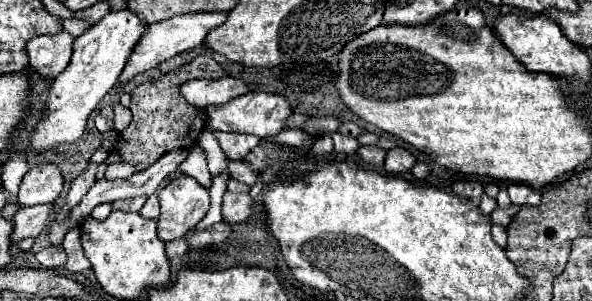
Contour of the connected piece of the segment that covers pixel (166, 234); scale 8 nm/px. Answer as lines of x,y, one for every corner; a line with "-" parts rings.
190,176
174,178
166,188
160,190
160,218
158,236
164,242
184,238
208,212
210,196
204,186
200,186

